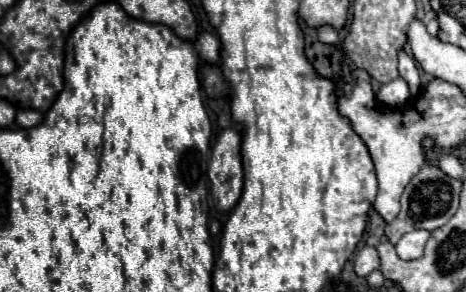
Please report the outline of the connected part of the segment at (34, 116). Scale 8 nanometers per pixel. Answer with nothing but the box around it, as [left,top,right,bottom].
[16,109,42,127]

